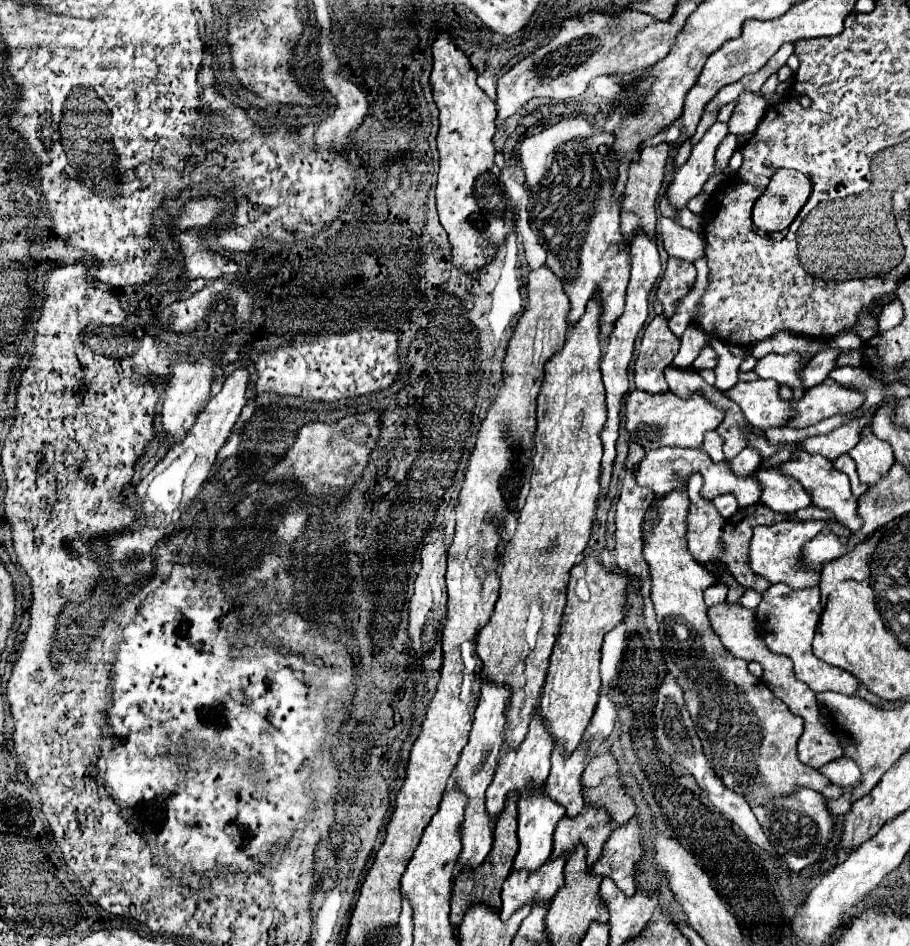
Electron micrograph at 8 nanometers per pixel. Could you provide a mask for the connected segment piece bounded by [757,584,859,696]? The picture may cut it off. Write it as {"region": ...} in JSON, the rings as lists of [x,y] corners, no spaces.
{"region":[[[773,584],[761,600],[761,608],[757,610],[757,620],[759,620],[759,630],[761,636],[771,652],[785,654],[793,660],[793,672],[797,680],[805,682],[813,692],[839,692],[839,694],[853,694],[857,690],[857,678],[841,668],[829,666],[821,662],[813,652],[811,652],[811,642],[817,630],[821,618],[821,602],[819,602],[819,586],[811,588],[801,588],[795,590],[787,584]]]}

